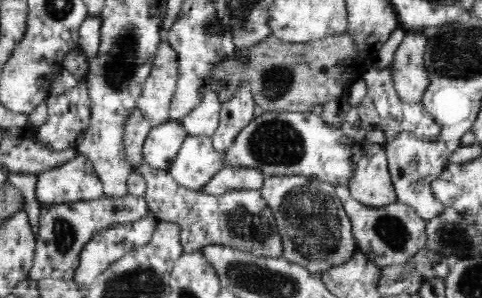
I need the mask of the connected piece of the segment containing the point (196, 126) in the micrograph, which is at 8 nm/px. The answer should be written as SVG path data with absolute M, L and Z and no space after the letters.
M209 89L202 101L180 122L187 135L212 136L218 128L222 101L218 92Z

